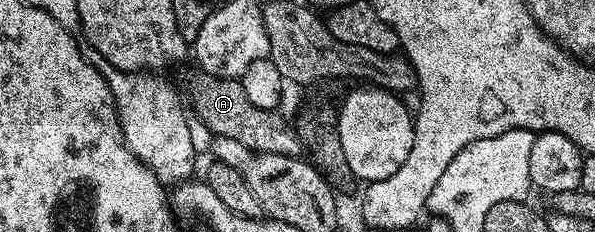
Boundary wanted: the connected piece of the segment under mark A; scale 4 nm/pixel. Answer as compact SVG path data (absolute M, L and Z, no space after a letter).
M201 74L200 79L192 83L192 107L196 115L212 130L213 136L221 135L238 141L242 149L249 147L252 153L274 153L275 155L301 154L300 138L296 136L296 128L279 115L279 110L259 108L248 97L239 78L216 79L214 76Z

